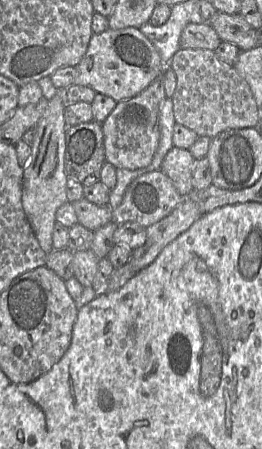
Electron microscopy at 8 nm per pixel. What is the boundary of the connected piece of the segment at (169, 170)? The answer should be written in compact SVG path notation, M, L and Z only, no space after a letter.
M173 146L165 155L160 170L171 180L181 196L193 191L194 157L188 149Z

